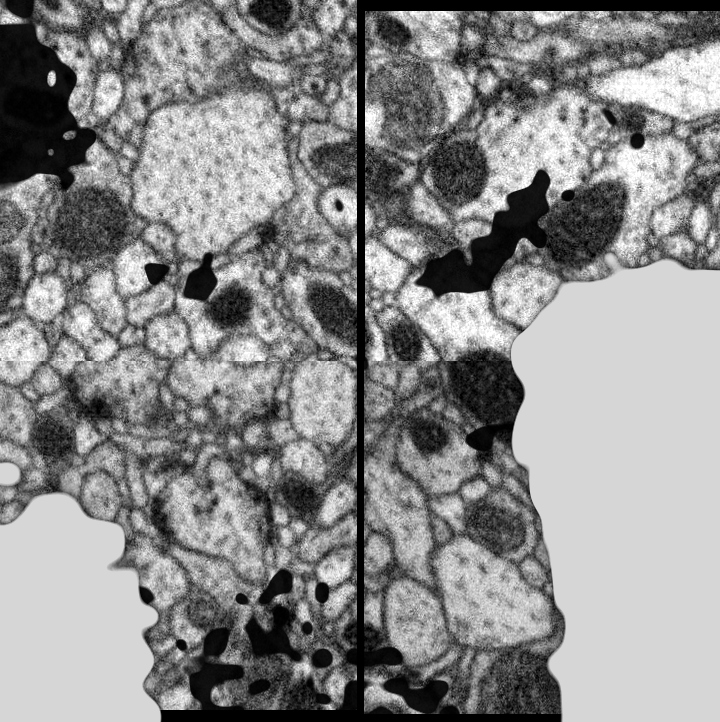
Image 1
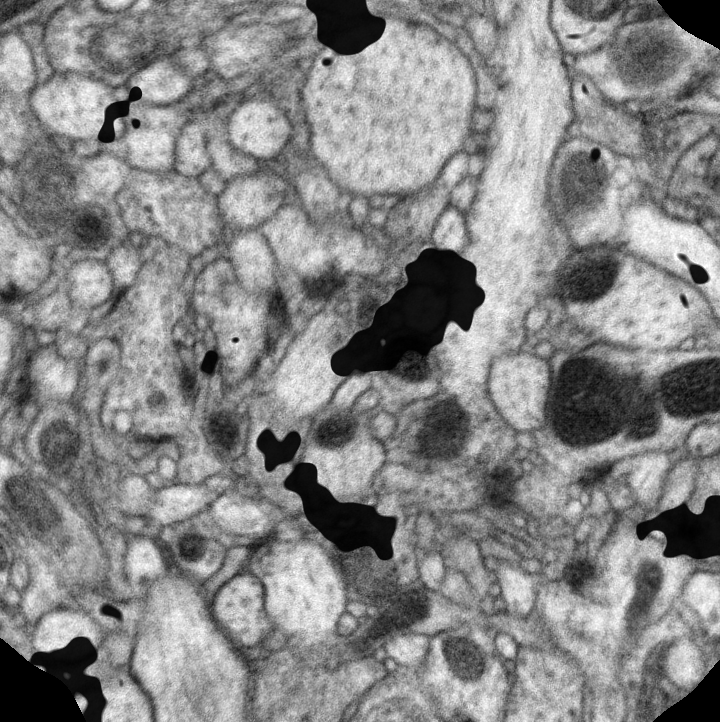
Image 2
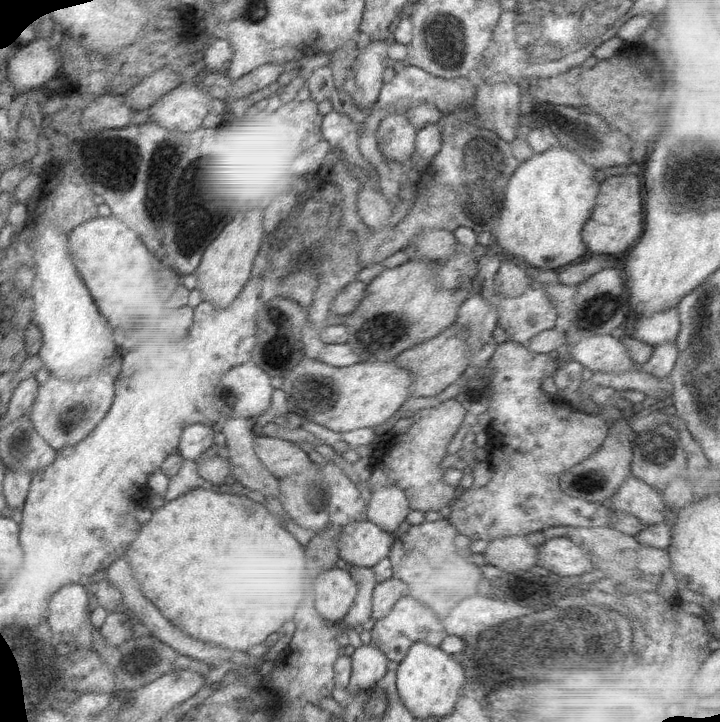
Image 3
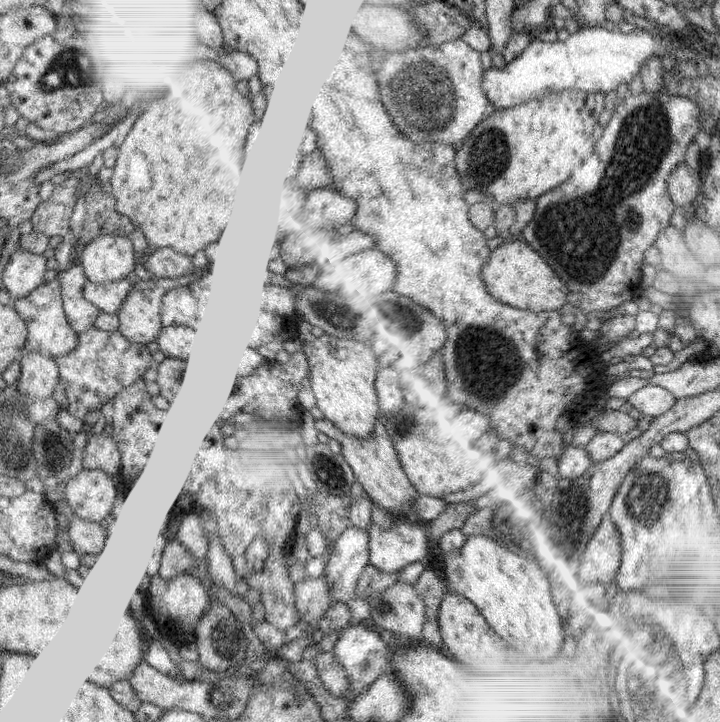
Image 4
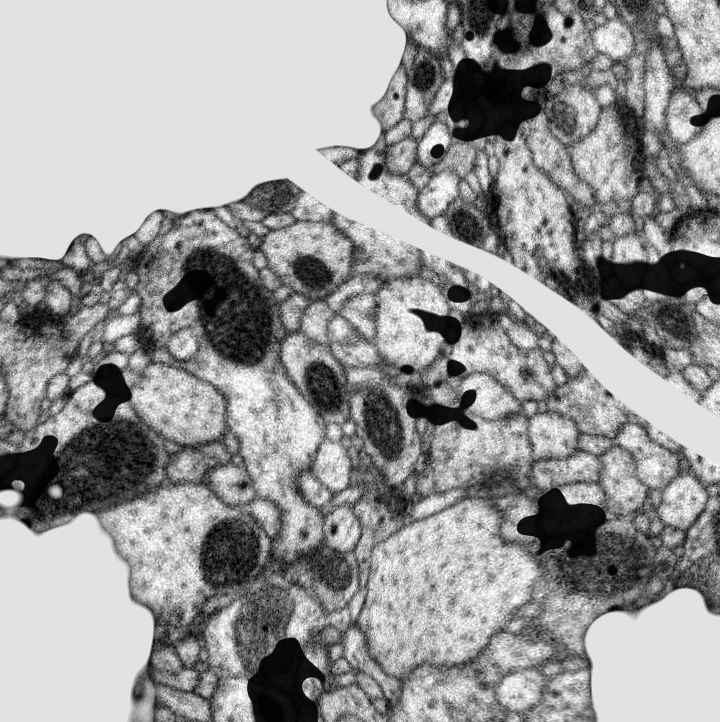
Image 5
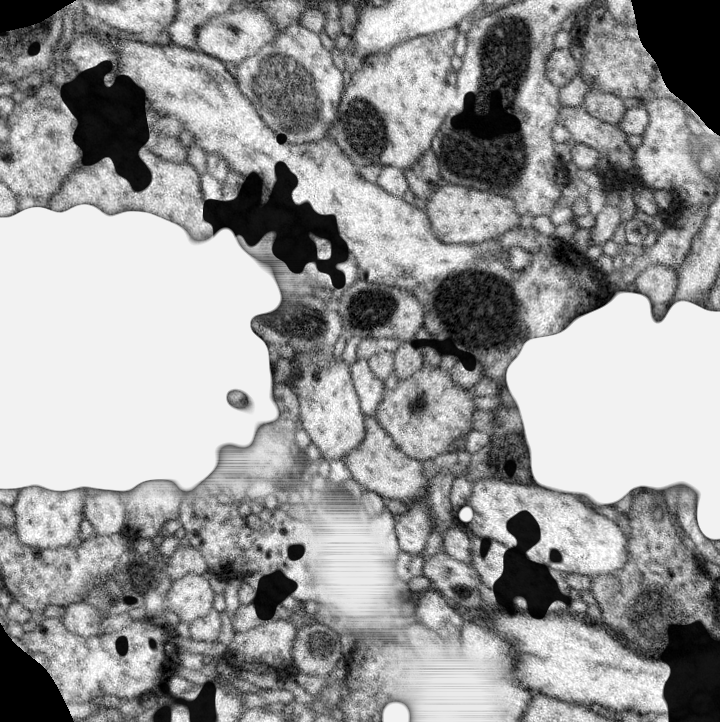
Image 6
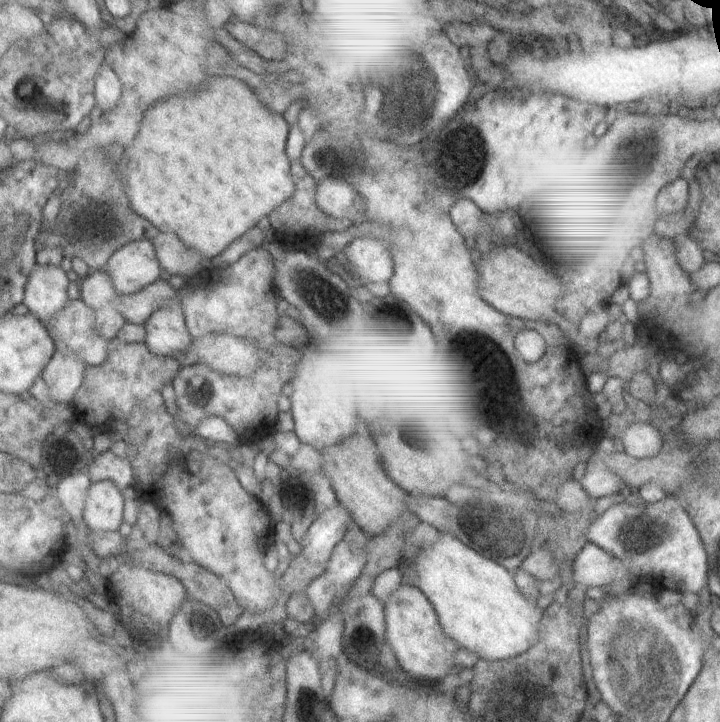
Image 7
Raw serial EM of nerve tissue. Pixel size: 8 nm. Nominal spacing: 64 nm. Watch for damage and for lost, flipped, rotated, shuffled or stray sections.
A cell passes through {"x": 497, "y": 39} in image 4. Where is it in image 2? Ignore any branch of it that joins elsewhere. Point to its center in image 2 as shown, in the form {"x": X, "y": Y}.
{"x": 694, "y": 163}

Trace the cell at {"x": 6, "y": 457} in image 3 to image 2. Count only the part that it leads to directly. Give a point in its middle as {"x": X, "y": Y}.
{"x": 619, "y": 130}

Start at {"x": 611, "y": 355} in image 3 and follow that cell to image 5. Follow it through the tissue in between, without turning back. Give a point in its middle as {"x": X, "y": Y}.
{"x": 432, "y": 201}

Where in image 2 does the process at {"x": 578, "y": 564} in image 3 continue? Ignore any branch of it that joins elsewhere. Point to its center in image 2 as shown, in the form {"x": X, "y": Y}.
{"x": 90, "y": 281}

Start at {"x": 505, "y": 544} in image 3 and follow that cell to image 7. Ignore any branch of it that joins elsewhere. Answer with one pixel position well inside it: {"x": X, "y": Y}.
{"x": 106, "y": 466}

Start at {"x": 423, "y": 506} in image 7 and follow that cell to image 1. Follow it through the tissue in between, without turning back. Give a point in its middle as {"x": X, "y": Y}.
{"x": 450, "y": 507}

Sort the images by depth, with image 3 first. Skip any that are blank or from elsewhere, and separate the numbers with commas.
3, 2, 4, 6, 7, 5, 1

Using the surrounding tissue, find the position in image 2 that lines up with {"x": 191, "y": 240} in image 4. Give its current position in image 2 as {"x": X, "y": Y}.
{"x": 348, "y": 178}

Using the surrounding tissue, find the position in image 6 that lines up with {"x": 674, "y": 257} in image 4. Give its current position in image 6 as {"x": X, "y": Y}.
{"x": 580, "y": 127}

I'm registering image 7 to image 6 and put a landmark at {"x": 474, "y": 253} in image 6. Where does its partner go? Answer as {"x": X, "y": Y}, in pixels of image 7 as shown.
{"x": 496, "y": 320}

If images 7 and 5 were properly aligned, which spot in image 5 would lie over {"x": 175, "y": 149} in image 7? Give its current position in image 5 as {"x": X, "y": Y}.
{"x": 456, "y": 617}

